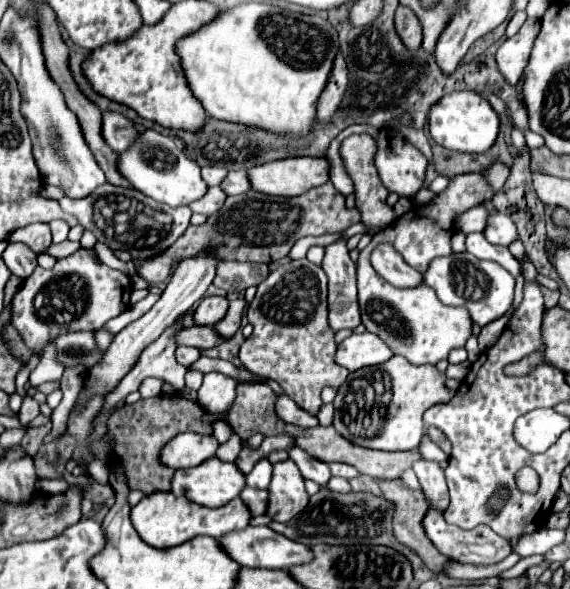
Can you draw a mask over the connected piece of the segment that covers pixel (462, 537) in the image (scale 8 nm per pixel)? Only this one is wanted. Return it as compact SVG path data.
M431 508L427 510L427 516L423 520L425 524L425 532L429 536L429 540L437 546L437 550L441 554L445 554L449 560L455 560L459 564L497 564L501 562L505 556L511 554L511 546L505 538L499 538L499 534L495 534L489 526L487 526L487 536L479 536L479 532L475 530L459 530L457 526L451 526L445 522L443 514L437 510L437 508Z

